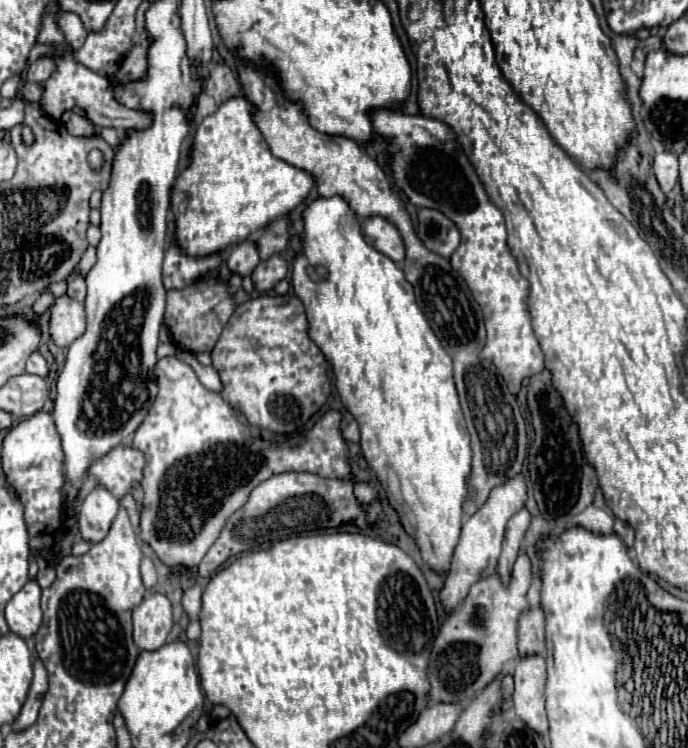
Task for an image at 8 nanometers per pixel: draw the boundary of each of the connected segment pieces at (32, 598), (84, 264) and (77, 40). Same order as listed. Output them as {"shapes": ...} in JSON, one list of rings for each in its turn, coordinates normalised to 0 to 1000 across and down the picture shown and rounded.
{"shapes":[[[[42,775],[7,810],[7,826],[13,842],[31,853],[48,850],[60,837],[60,786],[51,775]]],[[[129,329],[129,332],[124,334],[124,340],[121,340],[118,350],[115,350],[115,366],[118,366],[118,369],[124,369],[124,366],[132,361],[135,350],[138,350],[138,332],[135,332],[135,329]]],[[[86,11],[83,35],[86,35],[86,40],[92,43],[94,53],[97,53],[109,67],[121,61],[121,56],[124,56],[124,51],[126,51],[126,40],[124,40],[124,35],[121,35],[121,29],[118,29],[118,24],[115,24],[112,19]]]]}

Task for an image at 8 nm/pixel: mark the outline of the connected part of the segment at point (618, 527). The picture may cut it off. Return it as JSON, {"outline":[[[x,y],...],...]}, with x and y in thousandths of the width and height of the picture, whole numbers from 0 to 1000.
{"outline":[[[894,695],[894,714],[906,722],[906,727],[908,727],[911,733],[920,733],[920,722],[923,722],[923,717],[920,717],[920,706],[917,706],[911,698],[906,698],[906,695]]]}

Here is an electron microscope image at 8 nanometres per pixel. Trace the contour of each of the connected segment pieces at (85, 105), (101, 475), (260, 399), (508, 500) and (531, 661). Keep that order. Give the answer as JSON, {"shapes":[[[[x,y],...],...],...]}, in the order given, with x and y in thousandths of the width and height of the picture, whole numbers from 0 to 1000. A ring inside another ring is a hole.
{"shapes":[[[[51,59],[48,67],[44,68],[41,82],[48,84],[63,75],[77,78],[77,83],[80,83],[80,96],[65,107],[65,126],[60,128],[60,147],[65,152],[71,152],[71,158],[86,160],[94,147],[124,147],[129,160],[144,171],[161,168],[167,174],[211,174],[222,166],[222,155],[217,150],[188,147],[173,139],[164,131],[164,118],[161,118],[158,107],[132,96],[129,91],[118,88],[106,78],[106,64],[100,59],[92,64],[80,61],[80,59]]],[[[170,596],[156,610],[132,623],[132,634],[153,650],[164,663],[179,666],[190,658],[190,644],[208,639],[211,610],[188,596]]],[[[376,396],[350,406],[327,433],[310,471],[310,492],[324,508],[324,532],[344,545],[365,570],[388,572],[403,580],[438,575],[458,551],[475,537],[481,511],[475,505],[475,481],[461,460],[446,447],[446,422],[440,404],[432,396]]],[[[751,634],[751,639],[740,639],[740,644],[719,650],[714,655],[708,671],[676,695],[676,701],[670,706],[667,727],[658,738],[656,762],[653,762],[647,781],[644,781],[644,789],[641,789],[641,805],[650,816],[661,813],[676,799],[676,794],[682,791],[682,783],[688,778],[693,778],[693,773],[705,773],[719,765],[722,749],[728,741],[734,703],[746,687],[751,687],[754,682],[763,679],[763,668],[766,668],[766,647],[763,647],[760,634]]],[[[763,877],[751,882],[749,893],[749,928],[746,928],[746,949],[749,955],[778,979],[795,979],[795,957],[792,957],[792,877]]]]}

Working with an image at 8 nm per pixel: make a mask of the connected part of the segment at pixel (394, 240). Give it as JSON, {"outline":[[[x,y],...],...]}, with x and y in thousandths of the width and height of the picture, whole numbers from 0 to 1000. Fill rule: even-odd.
{"outline":[[[539,289],[525,297],[525,313],[536,329],[568,345],[571,350],[583,350],[589,345],[589,329],[577,302],[571,302],[563,291]]]}

